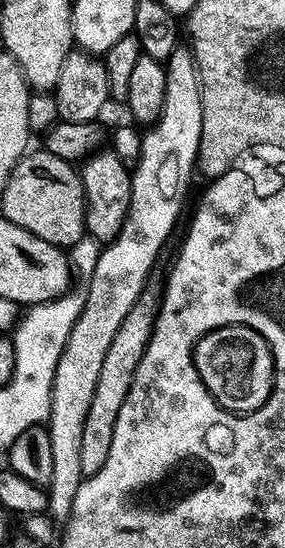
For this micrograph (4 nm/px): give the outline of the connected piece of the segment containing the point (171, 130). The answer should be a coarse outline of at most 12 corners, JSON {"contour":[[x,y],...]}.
{"contour":[[165,66],[132,203],[101,250],[56,365],[48,512],[70,516],[104,355],[196,177],[202,84]]}

